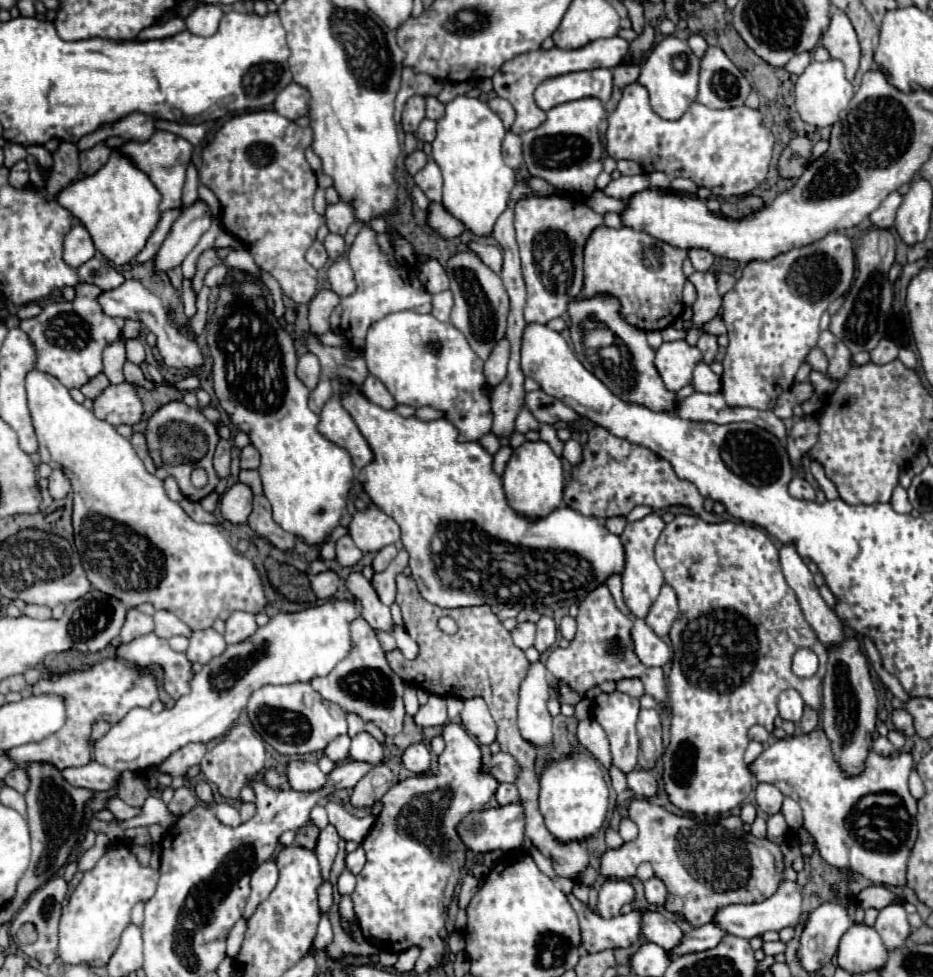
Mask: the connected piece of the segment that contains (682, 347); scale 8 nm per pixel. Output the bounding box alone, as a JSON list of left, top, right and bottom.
[655,340,701,392]

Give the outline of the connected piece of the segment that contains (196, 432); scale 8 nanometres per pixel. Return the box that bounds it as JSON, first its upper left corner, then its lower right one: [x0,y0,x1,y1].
[145,400,219,502]

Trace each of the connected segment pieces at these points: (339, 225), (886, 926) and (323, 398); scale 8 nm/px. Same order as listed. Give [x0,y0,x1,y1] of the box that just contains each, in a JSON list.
[[325,202,355,236],[875,904,911,950],[309,380,333,412]]

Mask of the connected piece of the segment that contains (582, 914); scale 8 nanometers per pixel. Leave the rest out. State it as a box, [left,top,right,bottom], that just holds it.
[567,894,641,952]

